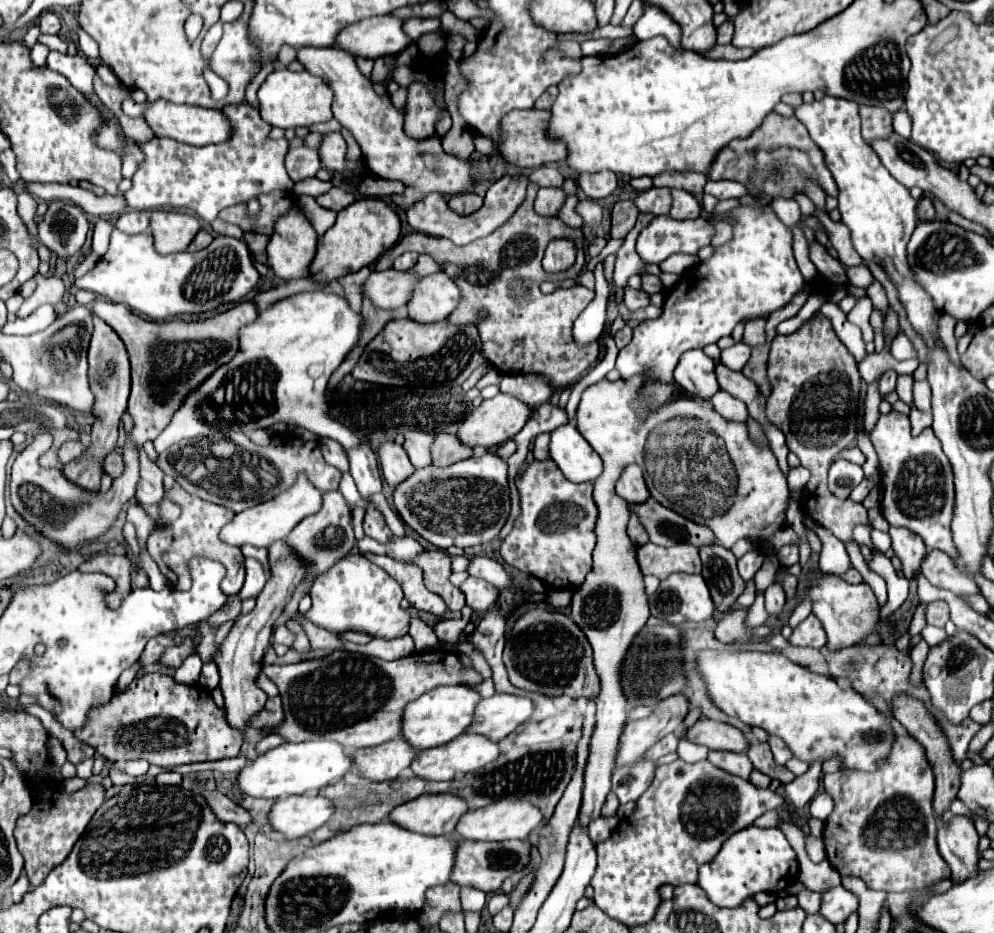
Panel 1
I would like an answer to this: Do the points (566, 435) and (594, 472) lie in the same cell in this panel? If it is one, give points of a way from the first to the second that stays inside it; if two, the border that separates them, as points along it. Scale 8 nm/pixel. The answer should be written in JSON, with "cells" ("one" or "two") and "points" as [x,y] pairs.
{"cells":"one","points":[[578,454]]}

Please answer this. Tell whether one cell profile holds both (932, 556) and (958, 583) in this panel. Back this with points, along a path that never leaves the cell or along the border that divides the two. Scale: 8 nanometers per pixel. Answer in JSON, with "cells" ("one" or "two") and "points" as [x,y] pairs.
{"cells":"one","points":[[947,568]]}

